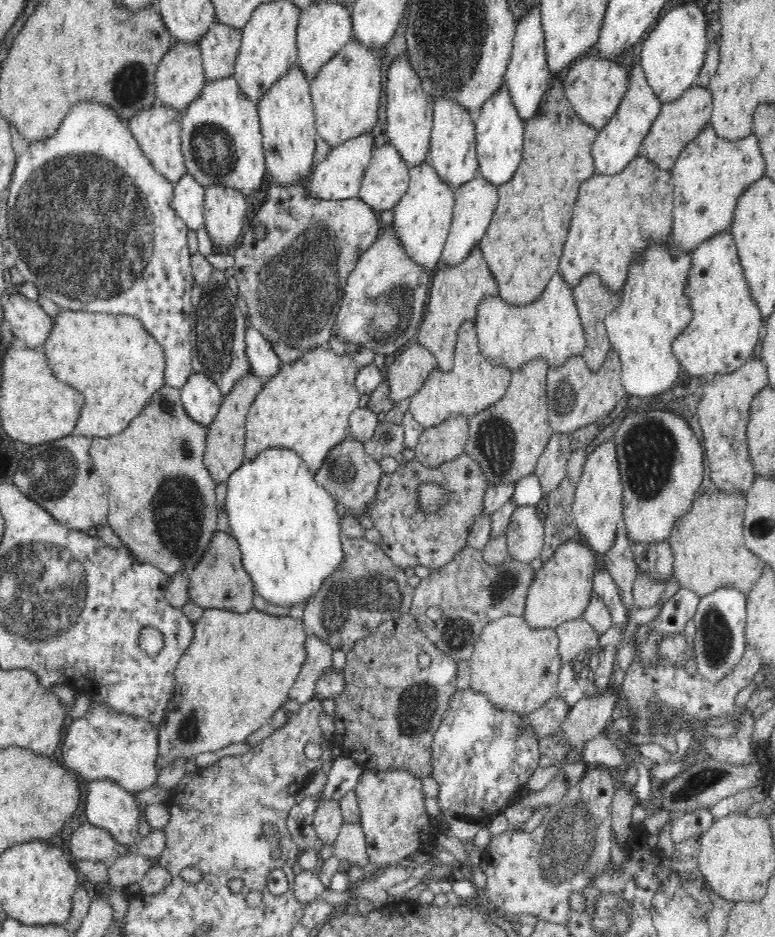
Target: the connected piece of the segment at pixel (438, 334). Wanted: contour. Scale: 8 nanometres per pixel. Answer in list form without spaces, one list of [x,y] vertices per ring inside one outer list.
[[[479,247],[460,263],[456,267],[445,264],[433,274],[428,306],[415,339],[436,357],[439,370],[444,372],[454,366],[457,332],[462,323],[466,320],[475,322],[478,304],[484,300],[484,296],[498,296],[498,284],[492,272],[488,270],[488,264]]]

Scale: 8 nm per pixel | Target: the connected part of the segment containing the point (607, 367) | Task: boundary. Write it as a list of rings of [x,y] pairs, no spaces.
[[[611,348],[602,368],[596,372],[587,367],[584,357],[574,356],[564,362],[560,368],[549,367],[547,372],[547,405],[549,425],[555,434],[570,434],[588,424],[601,425],[601,421],[610,414],[616,404],[626,398],[621,381],[621,362],[618,353]]]

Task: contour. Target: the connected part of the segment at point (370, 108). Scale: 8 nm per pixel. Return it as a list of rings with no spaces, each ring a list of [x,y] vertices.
[[[356,40],[344,44],[340,52],[320,68],[318,76],[311,79],[309,85],[317,134],[330,146],[368,134],[378,124],[376,120],[382,88],[380,54]]]

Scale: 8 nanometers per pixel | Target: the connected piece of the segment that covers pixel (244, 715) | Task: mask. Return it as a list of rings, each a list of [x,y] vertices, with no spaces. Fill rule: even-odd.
[[[208,608],[204,609],[202,616],[196,620],[194,628],[195,633],[190,646],[176,666],[175,686],[167,715],[158,726],[157,764],[160,771],[162,766],[168,767],[177,759],[188,760],[205,751],[215,751],[230,744],[244,742],[289,700],[289,690],[296,683],[307,657],[307,631],[303,626],[303,619],[270,616],[254,608],[244,614]]]

